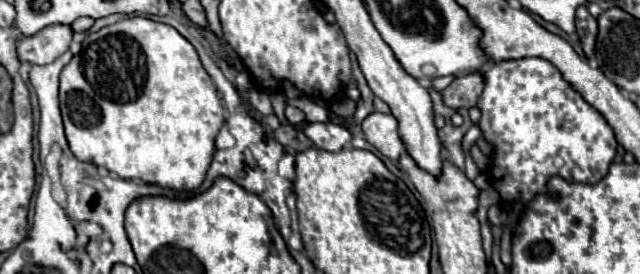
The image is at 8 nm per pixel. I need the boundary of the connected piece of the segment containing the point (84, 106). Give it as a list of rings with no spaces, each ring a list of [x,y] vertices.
[[[143,16],[105,26],[83,40],[81,54],[71,58],[59,80],[65,136],[77,160],[103,166],[119,178],[139,178],[173,190],[201,186],[215,154],[215,136],[225,124],[225,108],[197,50],[173,26]]]

